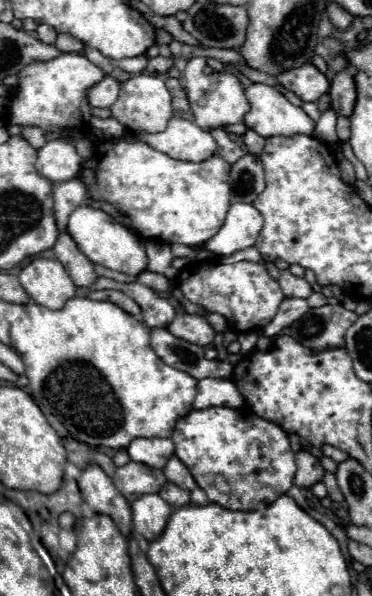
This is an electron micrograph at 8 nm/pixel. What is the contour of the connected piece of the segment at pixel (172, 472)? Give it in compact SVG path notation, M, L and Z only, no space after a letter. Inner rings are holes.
M172 457L172 459L166 463L164 475L166 475L166 479L168 479L170 483L180 485L180 489L188 489L188 491L196 489L196 481L192 479L190 471L186 469L186 465L184 465L178 457Z

